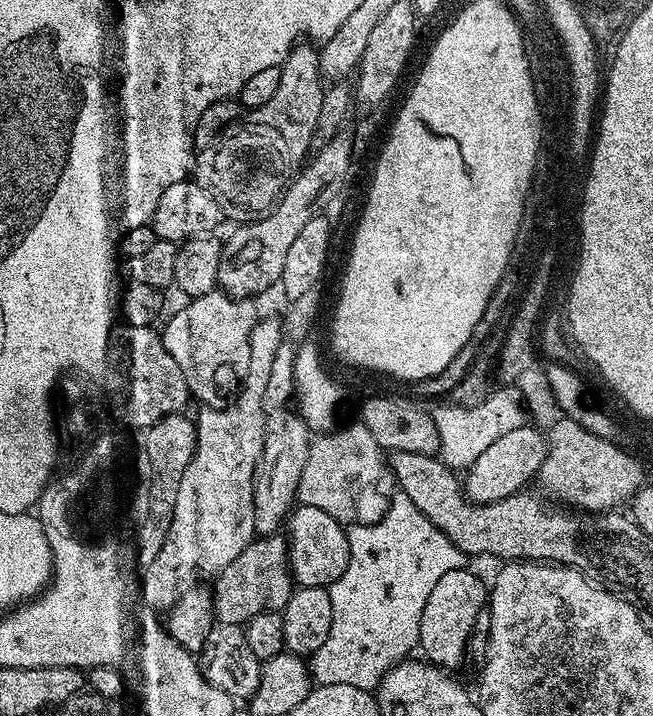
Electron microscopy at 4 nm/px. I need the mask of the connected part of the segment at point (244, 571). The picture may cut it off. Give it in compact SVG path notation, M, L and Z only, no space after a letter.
M280 534L253 539L252 543L246 546L246 550L242 550L242 554L238 554L238 558L234 558L234 562L230 562L230 566L226 566L216 573L211 590L212 611L215 619L222 624L243 626L248 623L250 618L254 618L263 612L283 613L286 602L290 602L294 591L292 569L288 566L287 539Z

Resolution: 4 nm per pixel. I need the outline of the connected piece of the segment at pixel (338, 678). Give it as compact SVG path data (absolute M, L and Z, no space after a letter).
M403 507L388 508L382 519L373 524L354 524L347 529L348 541L350 542L350 562L346 566L346 574L342 574L342 578L338 578L338 582L329 584L327 587L334 610L334 618L330 622L330 634L324 645L310 658L310 671L313 681L317 685L341 684L342 686L358 686L358 690L366 690L367 692L376 690L389 668L393 668L395 664L403 661L409 655L407 652L413 651L415 653L417 651L420 642L420 627L422 626L422 609L426 606L426 598L430 598L430 590L434 590L434 586L438 586L438 578L442 578L442 574L450 574L450 570L469 567L469 557L465 556L462 550L458 550L458 546L454 546L454 542L450 542L446 538L446 534L439 532L416 508Z

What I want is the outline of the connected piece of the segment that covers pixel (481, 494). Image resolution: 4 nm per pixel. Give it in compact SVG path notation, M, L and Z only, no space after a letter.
M531 426L511 430L510 434L497 438L484 453L474 458L462 480L464 495L481 504L493 504L502 498L510 498L516 492L525 491L531 485L528 483L539 477L547 453L548 442L543 431L539 432Z

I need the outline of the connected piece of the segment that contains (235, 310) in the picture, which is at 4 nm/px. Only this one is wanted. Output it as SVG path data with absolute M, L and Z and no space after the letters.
M217 290L210 294L202 294L201 296L189 299L187 303L188 305L186 305L185 308L178 309L177 312L169 318L168 325L166 325L165 328L162 328L164 345L166 346L166 350L170 350L170 358L174 358L174 362L178 362L178 367L181 368L182 374L186 378L186 386L188 387L191 399L193 401L201 400L199 403L205 408L226 408L233 400L235 400L236 395L240 393L240 388L244 384L244 375L250 366L250 336L258 319L256 308L252 305L255 303L248 298L230 296L223 290Z

